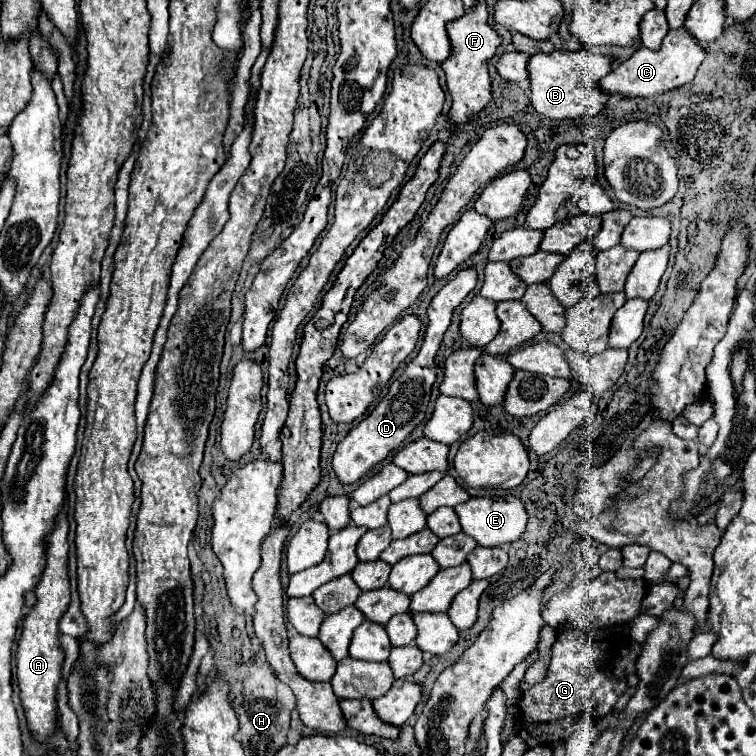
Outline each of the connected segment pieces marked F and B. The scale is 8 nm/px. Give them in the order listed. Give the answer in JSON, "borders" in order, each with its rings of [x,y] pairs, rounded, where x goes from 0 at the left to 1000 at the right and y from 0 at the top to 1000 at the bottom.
{"borders":[[[[632,1],[632,7],[614,22],[593,30],[593,46],[601,70],[598,78],[585,83],[585,91],[590,97],[590,112],[598,126],[598,144],[593,155],[595,155],[595,179],[601,179],[611,165],[622,163],[622,157],[632,152],[640,142],[646,142],[646,136],[651,134],[651,104],[646,97],[646,81],[653,75],[661,60],[661,49],[646,33],[646,15],[640,1]]],[[[780,65],[765,67],[730,67],[725,73],[709,70],[698,81],[701,134],[706,144],[725,157],[762,157],[767,152],[788,152],[799,144],[802,126],[791,110],[807,97],[807,75],[783,70]]]]}

